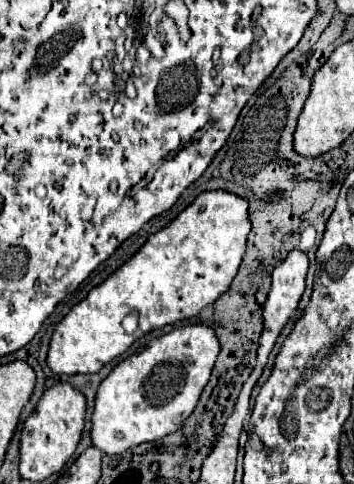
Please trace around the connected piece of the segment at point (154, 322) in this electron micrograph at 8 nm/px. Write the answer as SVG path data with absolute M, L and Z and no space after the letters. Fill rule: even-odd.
M225 189L217 191L205 191L201 193L187 209L183 209L167 227L157 231L147 239L147 243L127 261L123 263L113 275L109 275L101 285L93 287L89 295L79 301L55 327L55 333L51 337L47 363L53 373L97 373L101 365L107 365L115 357L123 355L133 341L143 337L145 333L177 323L181 319L189 319L201 313L207 305L215 303L215 299L225 293L237 275L237 269L245 255L245 243L247 235L251 231L251 219L249 219L249 201L233 195ZM129 313L137 313L139 327L133 333L127 333L123 329L123 319Z

